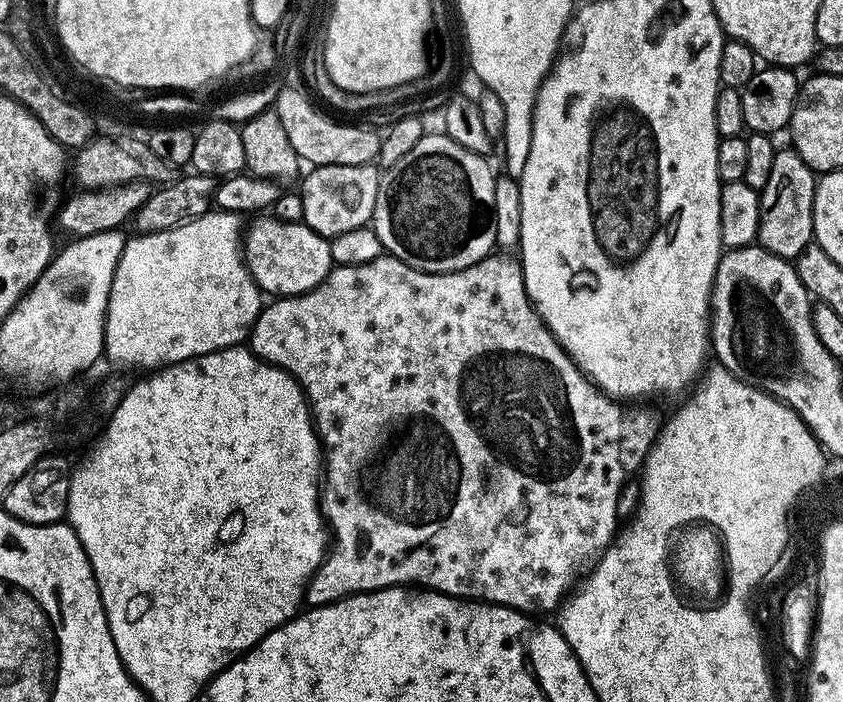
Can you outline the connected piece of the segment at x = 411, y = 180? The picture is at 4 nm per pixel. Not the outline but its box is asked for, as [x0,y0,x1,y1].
[370,134,497,272]

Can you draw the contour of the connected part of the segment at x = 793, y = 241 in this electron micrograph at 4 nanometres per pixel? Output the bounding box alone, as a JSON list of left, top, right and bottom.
[758,146,818,261]

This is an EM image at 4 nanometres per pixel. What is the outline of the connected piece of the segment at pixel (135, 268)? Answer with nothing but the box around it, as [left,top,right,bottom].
[104,210,264,370]

